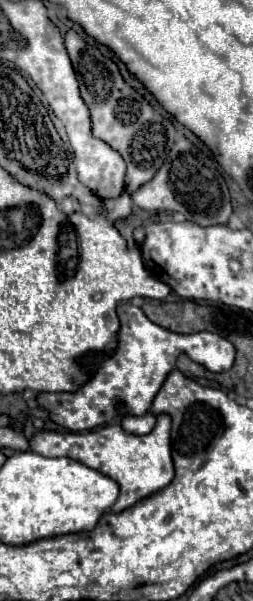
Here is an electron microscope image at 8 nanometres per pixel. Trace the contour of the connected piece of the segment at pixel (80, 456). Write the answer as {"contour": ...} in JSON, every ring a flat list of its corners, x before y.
{"contour":[[159,414,157,424,149,434,129,434,119,424,97,428,95,432,51,432,43,430,37,432,29,440,29,448,43,456,67,456,71,460,77,460,109,478,113,478,119,484,119,500,111,506,111,512,119,514,143,498,163,490,173,480,173,460,171,460,171,444,169,444,169,432,171,432,171,416]]}

